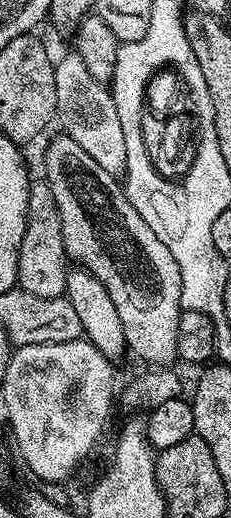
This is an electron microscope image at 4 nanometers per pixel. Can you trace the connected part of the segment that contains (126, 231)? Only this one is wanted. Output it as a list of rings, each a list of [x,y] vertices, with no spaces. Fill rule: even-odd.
[[[59,134],[55,141],[43,152],[43,172],[49,190],[53,190],[53,198],[57,201],[57,210],[61,210],[61,234],[65,242],[65,250],[72,261],[78,262],[93,274],[109,290],[109,298],[117,315],[121,317],[121,326],[125,326],[125,342],[130,355],[140,356],[147,366],[167,366],[170,360],[176,359],[177,322],[181,311],[181,270],[177,270],[177,262],[173,262],[173,254],[169,254],[169,246],[161,242],[149,230],[145,218],[133,210],[123,185],[114,176],[101,170],[89,158],[84,150],[73,142],[73,138]]]

